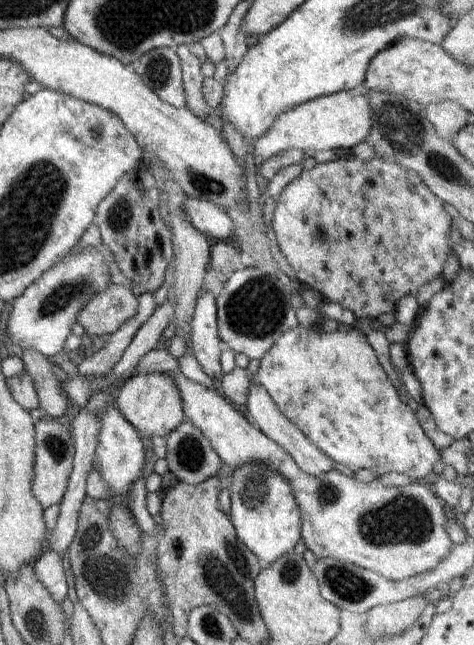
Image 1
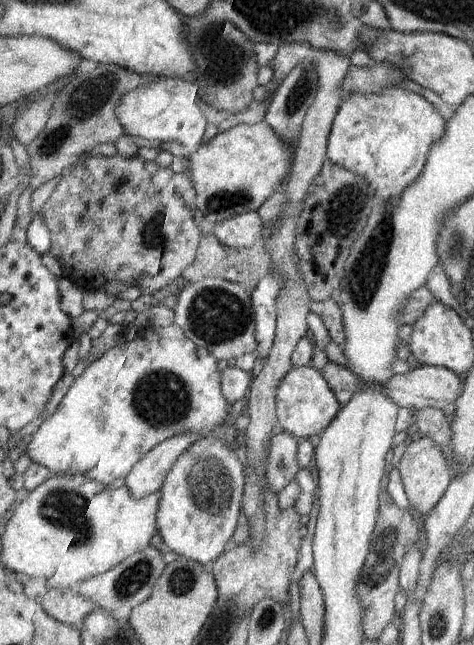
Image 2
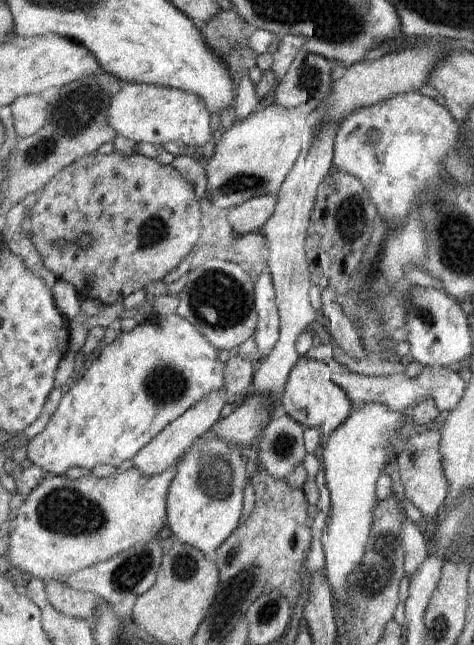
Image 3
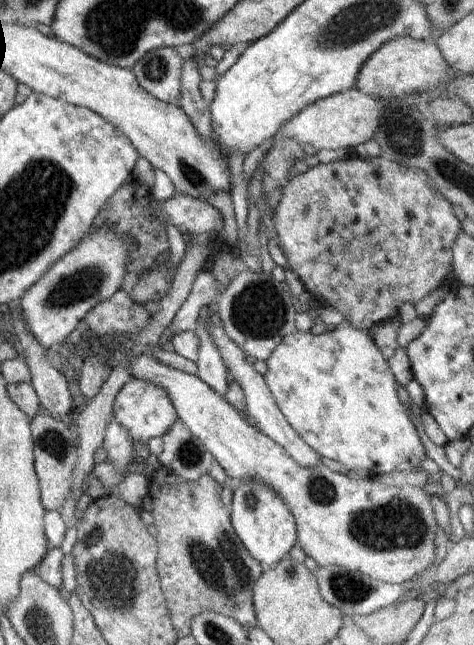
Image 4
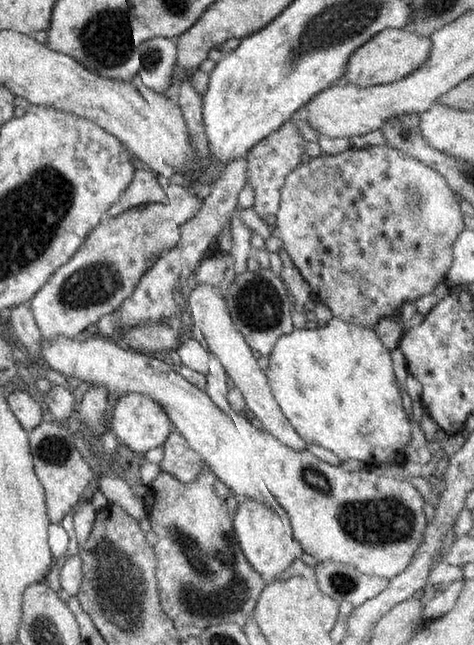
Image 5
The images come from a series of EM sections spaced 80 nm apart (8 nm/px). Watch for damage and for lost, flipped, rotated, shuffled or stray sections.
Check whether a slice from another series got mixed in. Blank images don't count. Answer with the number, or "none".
none

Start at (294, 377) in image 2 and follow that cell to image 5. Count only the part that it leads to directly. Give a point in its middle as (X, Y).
(140, 424)

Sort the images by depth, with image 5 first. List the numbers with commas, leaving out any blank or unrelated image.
5, 4, 1, 3, 2

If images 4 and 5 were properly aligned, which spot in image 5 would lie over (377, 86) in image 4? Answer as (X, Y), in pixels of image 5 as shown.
(374, 78)

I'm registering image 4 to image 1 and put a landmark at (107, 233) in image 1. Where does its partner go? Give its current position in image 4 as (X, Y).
(107, 233)

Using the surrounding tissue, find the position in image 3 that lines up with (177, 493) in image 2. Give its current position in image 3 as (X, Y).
(180, 478)

